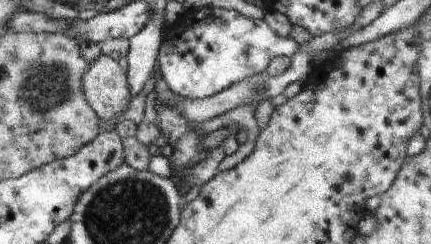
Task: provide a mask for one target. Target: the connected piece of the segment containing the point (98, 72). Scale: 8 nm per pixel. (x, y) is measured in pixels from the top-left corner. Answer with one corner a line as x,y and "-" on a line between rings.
105,54
89,64
82,76
82,90
92,110
107,120
126,111
132,101
127,72
117,60

